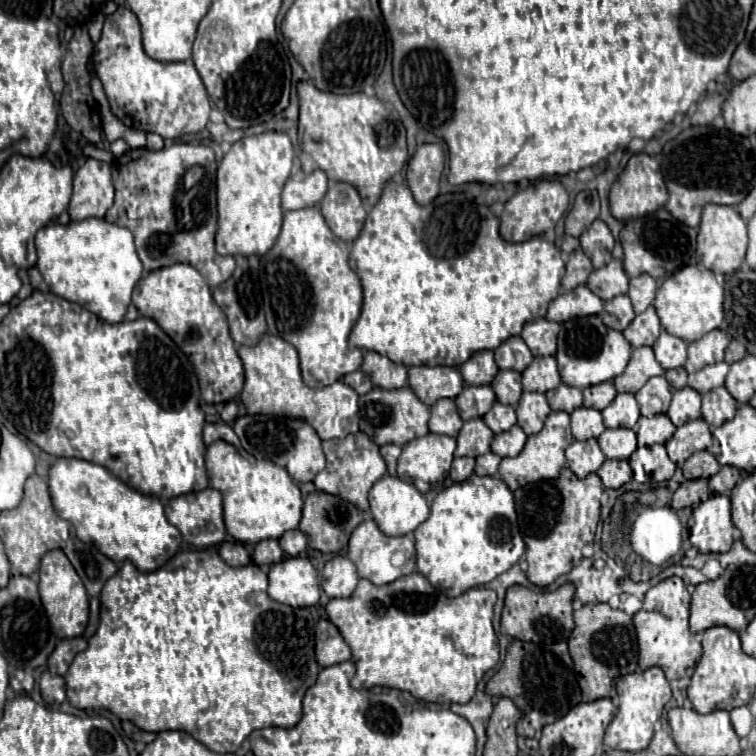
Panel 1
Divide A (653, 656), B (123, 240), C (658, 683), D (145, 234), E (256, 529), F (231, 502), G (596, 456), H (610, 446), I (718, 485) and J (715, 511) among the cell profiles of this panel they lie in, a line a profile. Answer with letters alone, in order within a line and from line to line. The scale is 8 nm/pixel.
A
B
C
D
E F
G
H
I
J

